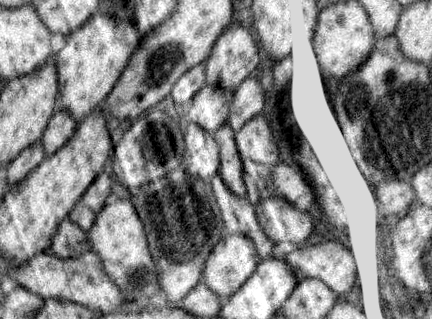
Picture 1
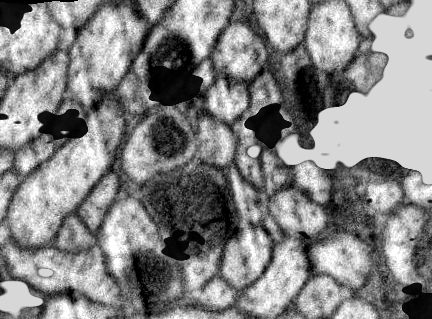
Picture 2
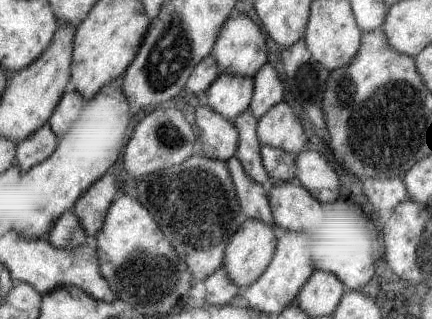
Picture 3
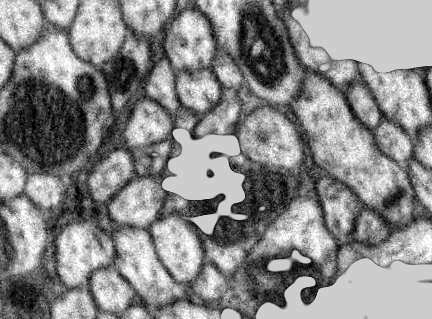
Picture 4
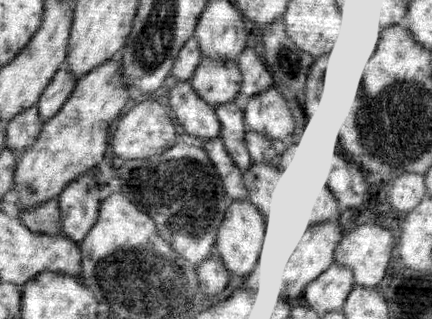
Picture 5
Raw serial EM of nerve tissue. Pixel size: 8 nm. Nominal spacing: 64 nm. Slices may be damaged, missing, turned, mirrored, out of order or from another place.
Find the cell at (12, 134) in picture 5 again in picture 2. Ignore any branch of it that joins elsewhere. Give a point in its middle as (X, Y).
(35, 154)

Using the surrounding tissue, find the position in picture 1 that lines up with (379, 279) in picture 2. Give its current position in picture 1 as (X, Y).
(386, 277)

